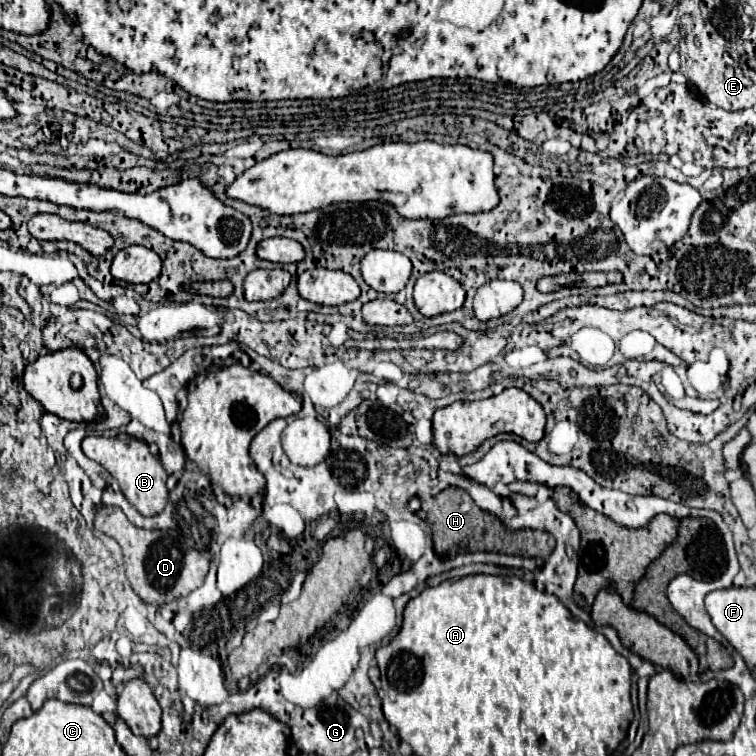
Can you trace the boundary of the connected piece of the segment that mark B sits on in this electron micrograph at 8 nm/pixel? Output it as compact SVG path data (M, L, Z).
M88 436L82 442L82 450L90 460L100 462L120 484L120 490L128 498L128 502L142 514L142 516L154 516L160 514L168 502L168 488L162 464L158 458L154 458L148 450L148 444L136 438L104 438L104 436Z

